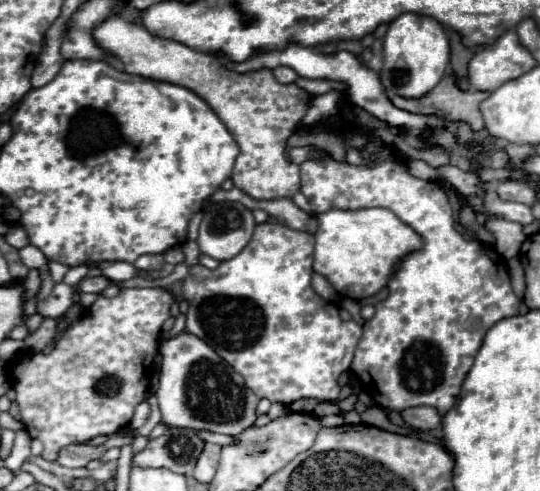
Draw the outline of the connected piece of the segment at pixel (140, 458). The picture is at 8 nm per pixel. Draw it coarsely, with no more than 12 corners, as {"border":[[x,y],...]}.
{"border":[[167,430],[133,456],[135,466],[191,474],[205,440]]}

